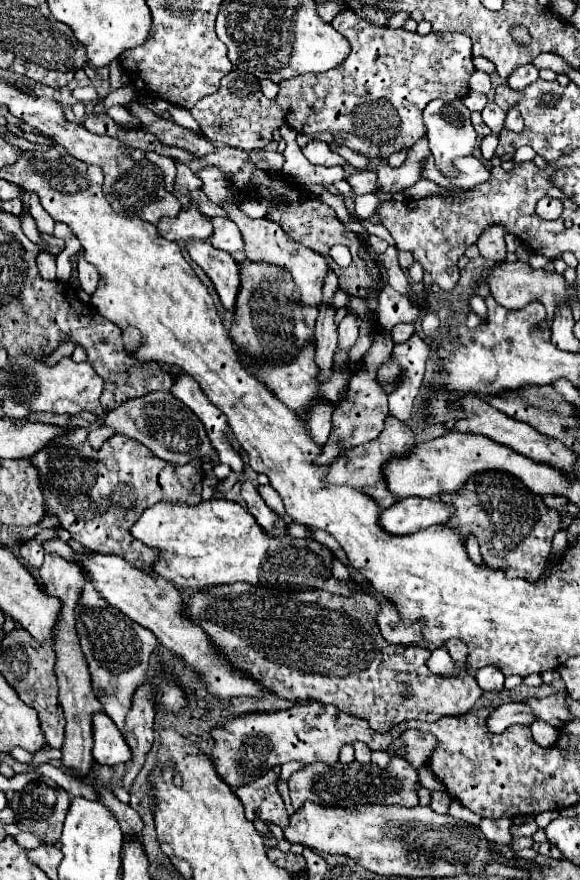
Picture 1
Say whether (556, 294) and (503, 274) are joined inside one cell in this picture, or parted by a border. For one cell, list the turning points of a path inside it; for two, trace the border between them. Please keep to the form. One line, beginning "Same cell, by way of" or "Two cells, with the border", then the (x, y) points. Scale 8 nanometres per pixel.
Same cell, by way of (534, 280)

